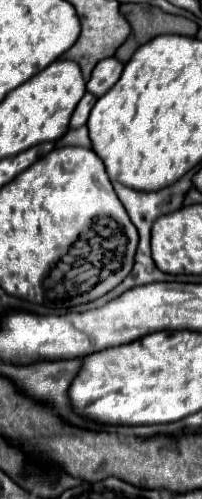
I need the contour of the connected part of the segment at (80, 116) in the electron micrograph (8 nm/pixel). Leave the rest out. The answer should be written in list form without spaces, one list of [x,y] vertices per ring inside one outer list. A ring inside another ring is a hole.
[[[85,93],[85,95],[83,95],[83,99],[79,101],[79,105],[77,105],[77,109],[73,111],[73,117],[71,117],[71,127],[73,127],[73,129],[83,127],[83,125],[87,123],[89,113],[91,113],[91,109],[93,109],[95,101],[97,101],[97,97],[95,97],[95,95],[89,95],[89,93]]]

